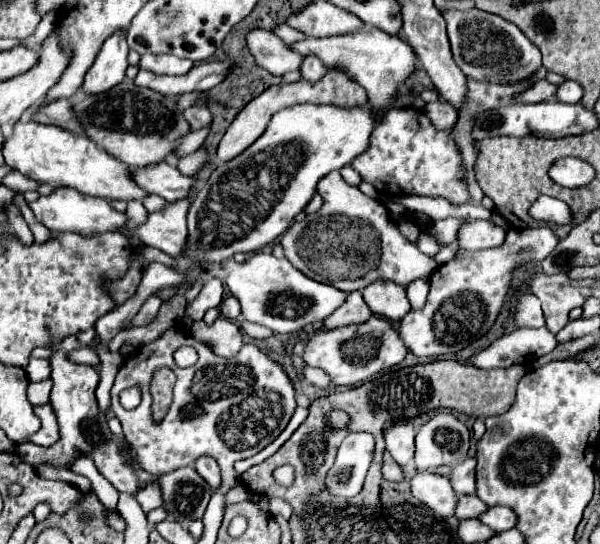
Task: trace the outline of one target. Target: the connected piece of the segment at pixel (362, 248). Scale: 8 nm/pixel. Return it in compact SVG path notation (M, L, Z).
M331 172L321 178L317 192L323 198L319 212L291 224L281 236L281 246L289 262L309 278L353 292L363 290L377 278L407 286L437 268L433 258L425 256L399 232L383 202L365 196L355 186L349 186L339 172Z

